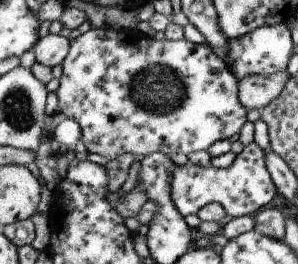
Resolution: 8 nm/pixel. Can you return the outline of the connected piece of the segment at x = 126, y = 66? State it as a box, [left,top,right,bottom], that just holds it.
[57,28,246,160]

